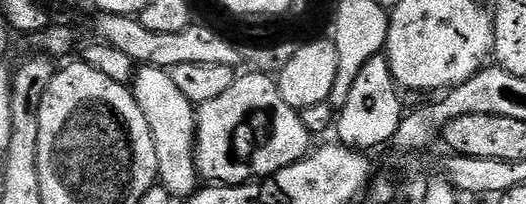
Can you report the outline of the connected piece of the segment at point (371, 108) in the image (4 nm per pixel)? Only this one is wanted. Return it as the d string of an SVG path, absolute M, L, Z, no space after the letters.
M385 63L366 65L357 75L353 83L353 91L349 91L349 99L343 109L337 113L338 140L348 149L372 151L382 145L390 146L397 135L397 127L401 127L405 116L403 101L399 98L400 86L395 83L395 76Z

